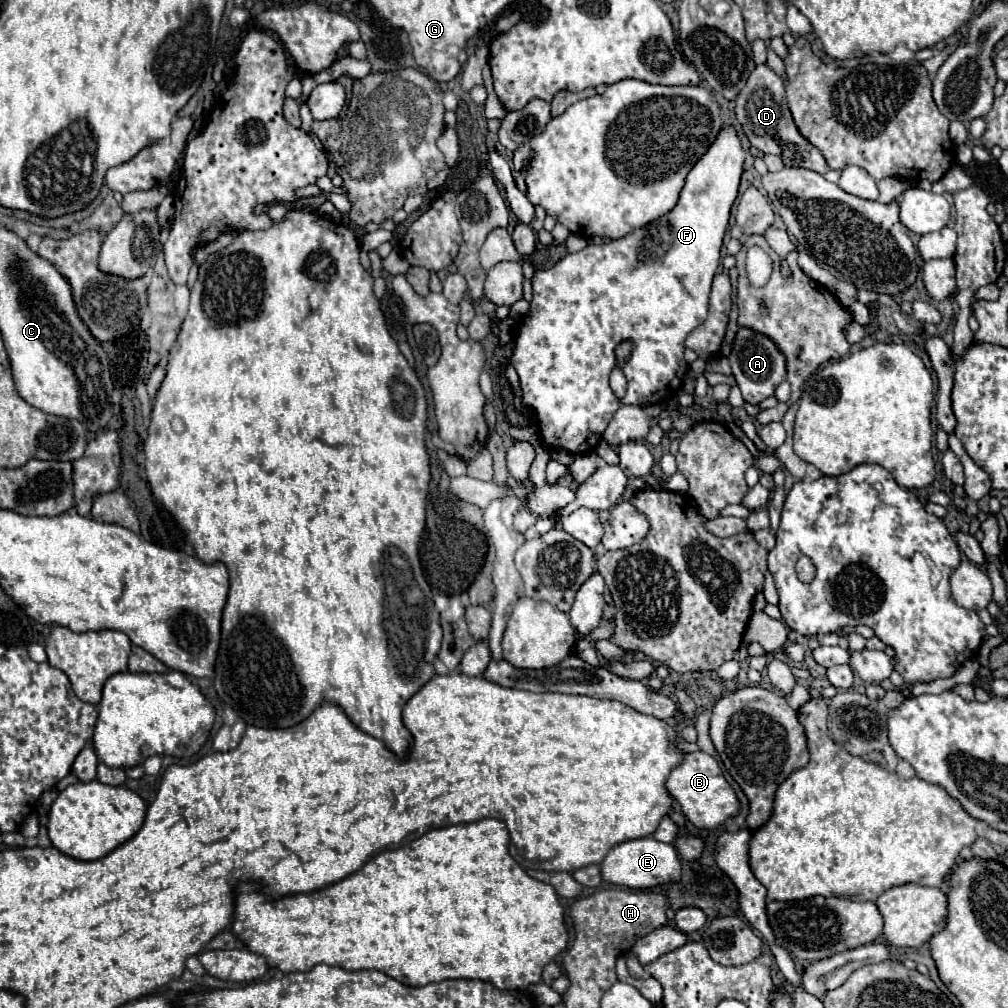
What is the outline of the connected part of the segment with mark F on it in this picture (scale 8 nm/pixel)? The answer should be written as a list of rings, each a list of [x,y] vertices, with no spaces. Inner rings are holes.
[[[724,127],[720,137],[712,143],[712,149],[708,149],[688,173],[680,199],[670,213],[622,239],[588,245],[578,253],[568,253],[552,269],[534,269],[534,297],[524,319],[516,323],[512,365],[520,377],[522,403],[536,411],[540,435],[548,449],[560,447],[572,455],[592,453],[620,405],[654,405],[676,395],[682,387],[688,369],[684,361],[684,339],[708,317],[710,283],[720,265],[722,237],[728,227],[730,207],[738,193],[742,163],[744,151],[740,139],[732,127]],[[692,289],[696,293],[704,289],[706,295],[692,295]],[[622,339],[634,339],[634,351],[622,369],[628,389],[626,395],[618,399],[608,385],[608,377],[616,365],[614,347]]]

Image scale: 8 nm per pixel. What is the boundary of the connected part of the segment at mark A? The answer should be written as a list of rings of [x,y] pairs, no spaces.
[[[742,327],[738,331],[736,341],[734,341],[734,349],[732,349],[728,359],[730,359],[732,375],[734,375],[740,391],[742,391],[742,397],[750,403],[760,403],[766,397],[774,395],[774,389],[786,379],[784,355],[776,349],[776,345],[768,337],[754,333],[752,329]]]

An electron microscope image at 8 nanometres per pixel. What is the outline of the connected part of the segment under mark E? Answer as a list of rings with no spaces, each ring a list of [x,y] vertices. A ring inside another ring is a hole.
[[[654,837],[632,839],[632,841],[624,841],[612,847],[606,859],[600,863],[600,869],[602,869],[604,881],[630,887],[630,889],[650,889],[650,887],[664,885],[670,881],[680,881],[680,875],[682,875],[682,863],[680,863],[676,845],[656,841]]]

